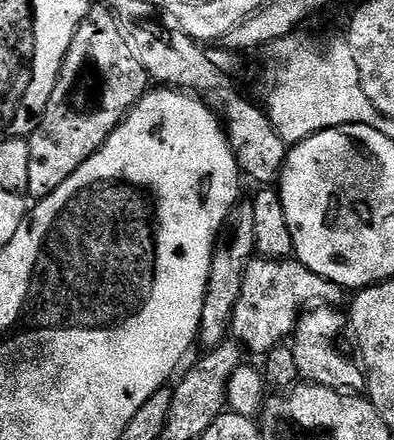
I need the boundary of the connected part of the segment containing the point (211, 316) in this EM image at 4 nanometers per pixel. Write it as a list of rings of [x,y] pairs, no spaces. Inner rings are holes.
[[[245,201],[226,219],[217,237],[217,243],[213,247],[211,273],[207,281],[207,293],[203,297],[203,313],[199,332],[199,343],[200,346],[203,345],[202,348],[217,347],[230,338],[235,305],[243,289],[243,273],[247,273],[247,265],[255,258],[256,249],[253,205],[252,202]]]

